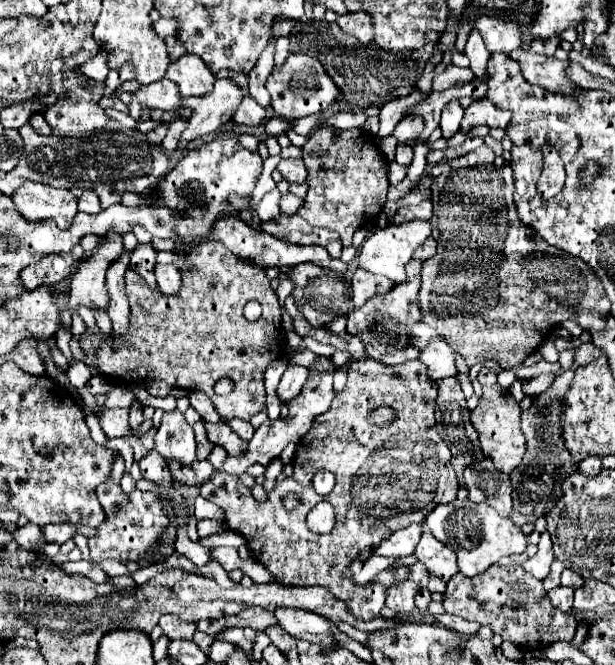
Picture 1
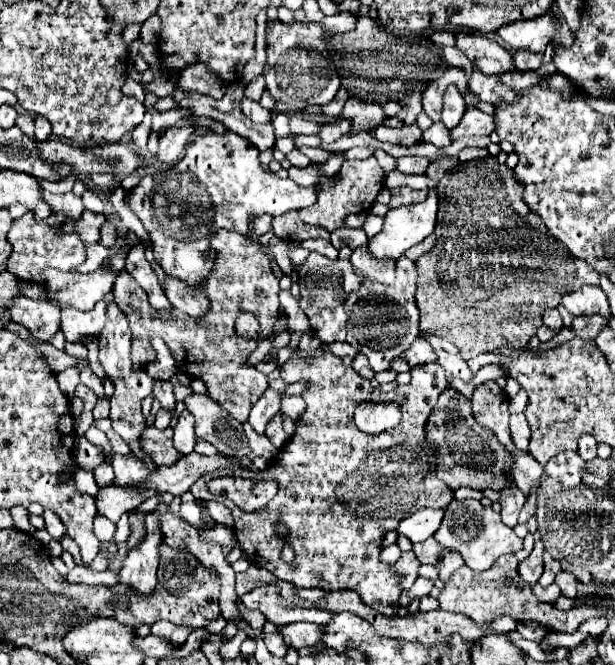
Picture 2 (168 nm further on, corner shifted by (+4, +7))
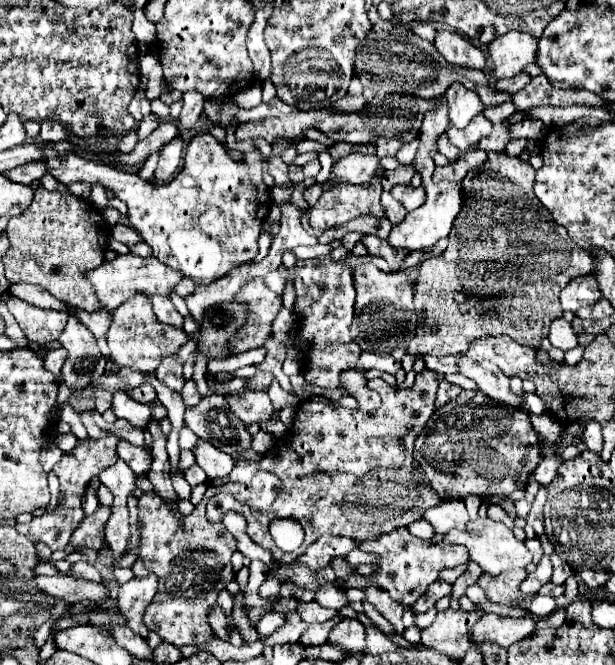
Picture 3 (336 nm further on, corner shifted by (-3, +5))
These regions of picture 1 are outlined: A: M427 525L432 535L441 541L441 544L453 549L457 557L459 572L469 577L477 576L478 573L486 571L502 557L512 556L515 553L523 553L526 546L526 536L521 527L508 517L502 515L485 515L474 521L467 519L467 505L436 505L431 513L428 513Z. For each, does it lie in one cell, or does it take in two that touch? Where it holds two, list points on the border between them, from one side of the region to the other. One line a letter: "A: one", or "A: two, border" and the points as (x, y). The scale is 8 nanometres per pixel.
A: one

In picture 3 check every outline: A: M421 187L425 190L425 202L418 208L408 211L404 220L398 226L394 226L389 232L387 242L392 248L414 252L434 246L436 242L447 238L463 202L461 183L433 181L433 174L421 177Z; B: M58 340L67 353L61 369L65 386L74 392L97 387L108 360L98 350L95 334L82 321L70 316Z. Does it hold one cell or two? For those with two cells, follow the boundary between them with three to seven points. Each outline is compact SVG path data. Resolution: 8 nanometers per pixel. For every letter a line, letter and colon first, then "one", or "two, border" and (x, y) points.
A: one
B: one

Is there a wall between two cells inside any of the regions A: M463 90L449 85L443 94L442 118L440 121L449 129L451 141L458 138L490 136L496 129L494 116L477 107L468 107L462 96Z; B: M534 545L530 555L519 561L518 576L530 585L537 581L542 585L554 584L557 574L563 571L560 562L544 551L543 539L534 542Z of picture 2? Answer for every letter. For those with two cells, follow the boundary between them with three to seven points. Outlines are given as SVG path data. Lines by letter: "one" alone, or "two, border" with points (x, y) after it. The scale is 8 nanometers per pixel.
A: two, border (468, 107), (463, 112), (458, 123), (449, 130)
B: two, border (545, 552), (543, 554), (543, 571), (538, 581)

